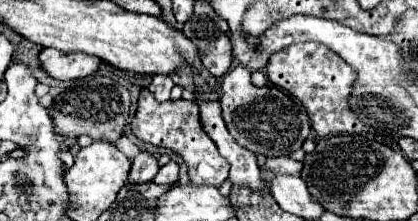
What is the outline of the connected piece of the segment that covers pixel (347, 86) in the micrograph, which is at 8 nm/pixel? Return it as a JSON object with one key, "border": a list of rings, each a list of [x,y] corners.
{"border":[[[295,43],[271,55],[267,67],[269,67],[267,69],[269,81],[303,103],[311,119],[311,127],[319,137],[331,137],[337,133],[373,131],[365,127],[357,117],[349,117],[351,109],[347,105],[347,97],[355,81],[355,73],[329,47],[323,47],[319,43]]]}

